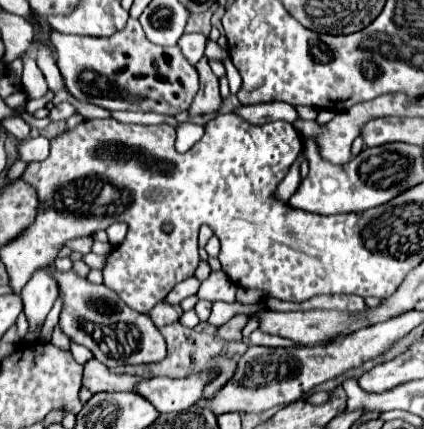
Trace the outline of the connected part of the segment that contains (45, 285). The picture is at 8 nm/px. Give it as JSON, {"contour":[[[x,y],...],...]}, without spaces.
{"contour":[[[51,267],[35,271],[31,281],[23,287],[21,299],[23,299],[23,313],[29,323],[29,329],[27,329],[27,335],[23,337],[23,341],[33,343],[37,339],[35,329],[45,323],[45,317],[57,299],[55,281],[51,279]]]}

